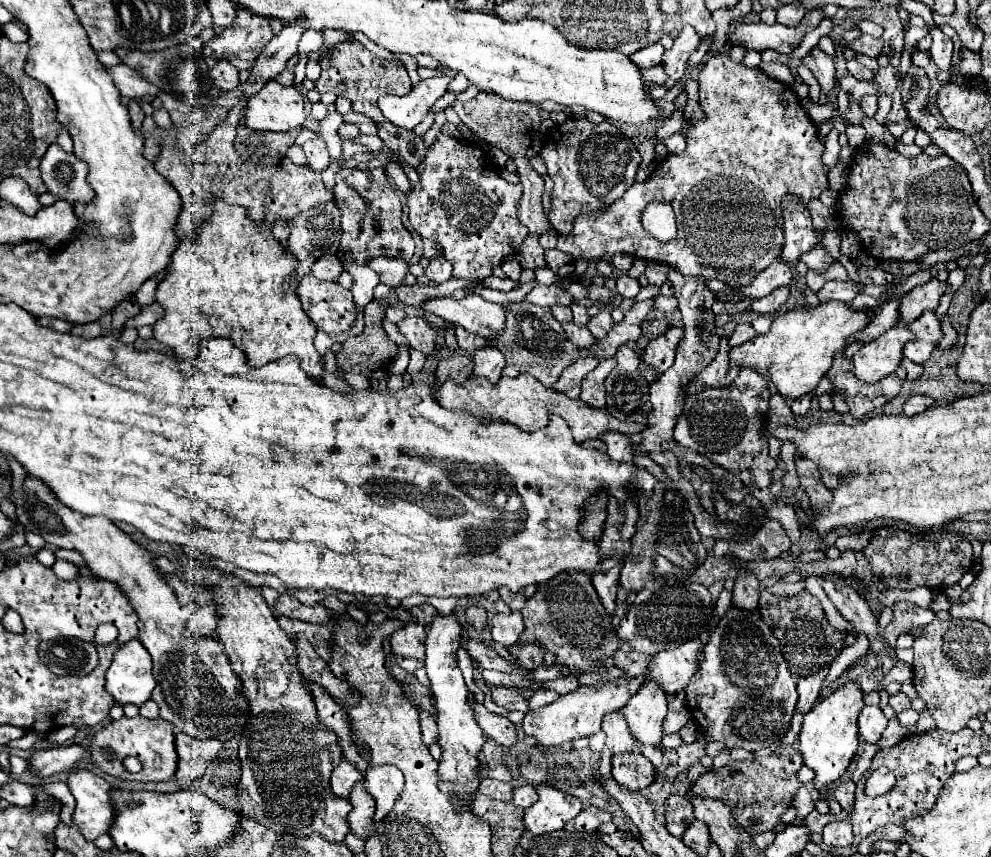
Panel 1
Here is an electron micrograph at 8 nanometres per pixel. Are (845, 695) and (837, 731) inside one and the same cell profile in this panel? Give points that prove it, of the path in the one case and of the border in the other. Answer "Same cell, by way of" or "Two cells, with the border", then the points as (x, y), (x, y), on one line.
Same cell, by way of (840, 713)

